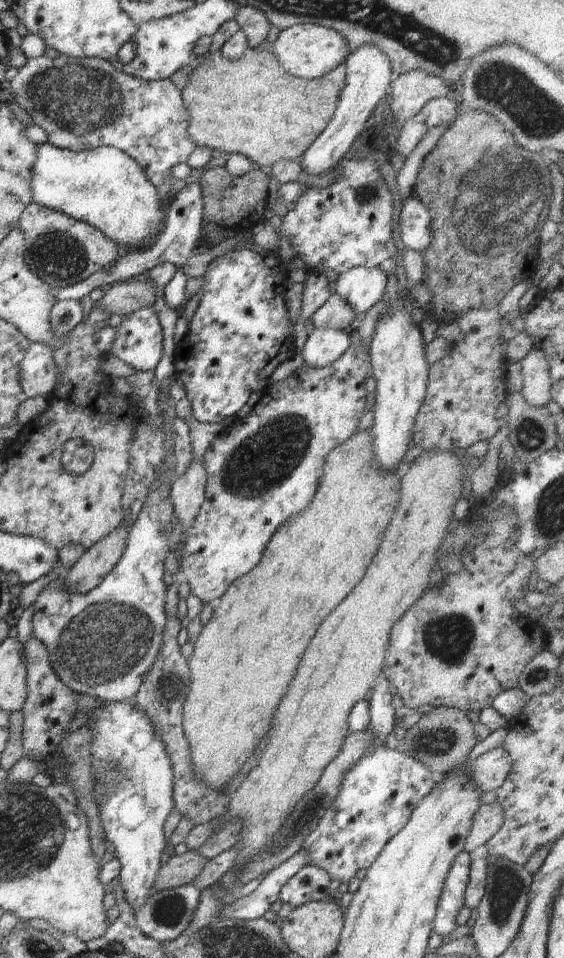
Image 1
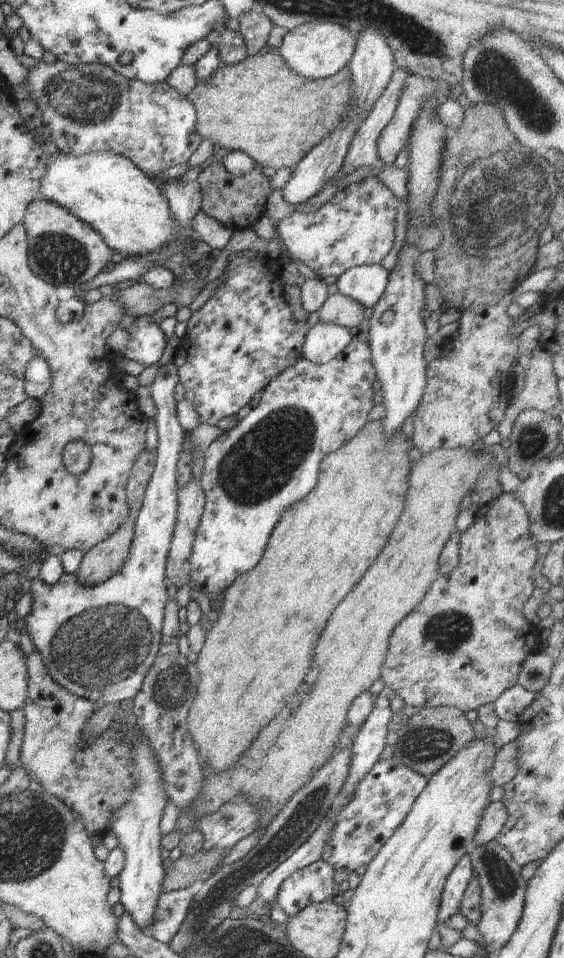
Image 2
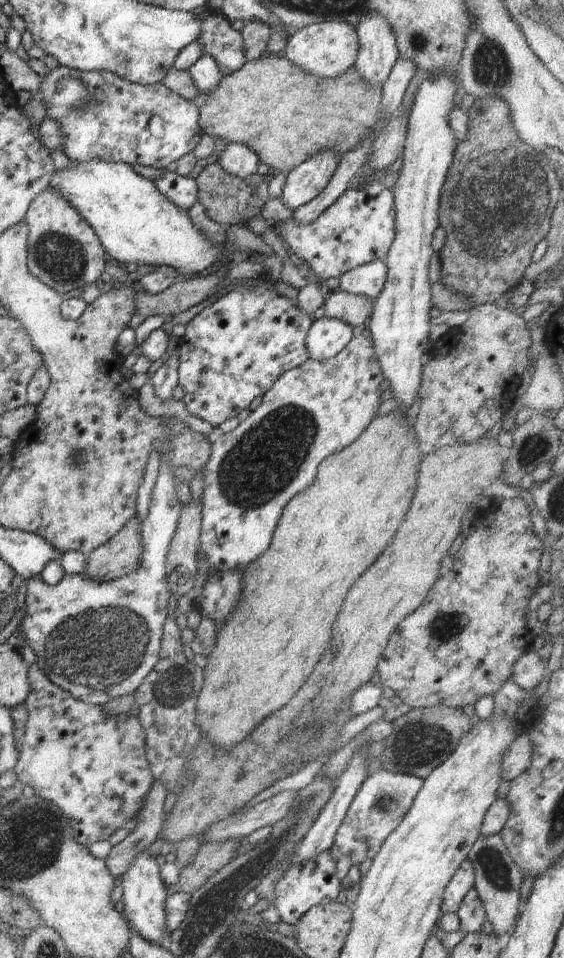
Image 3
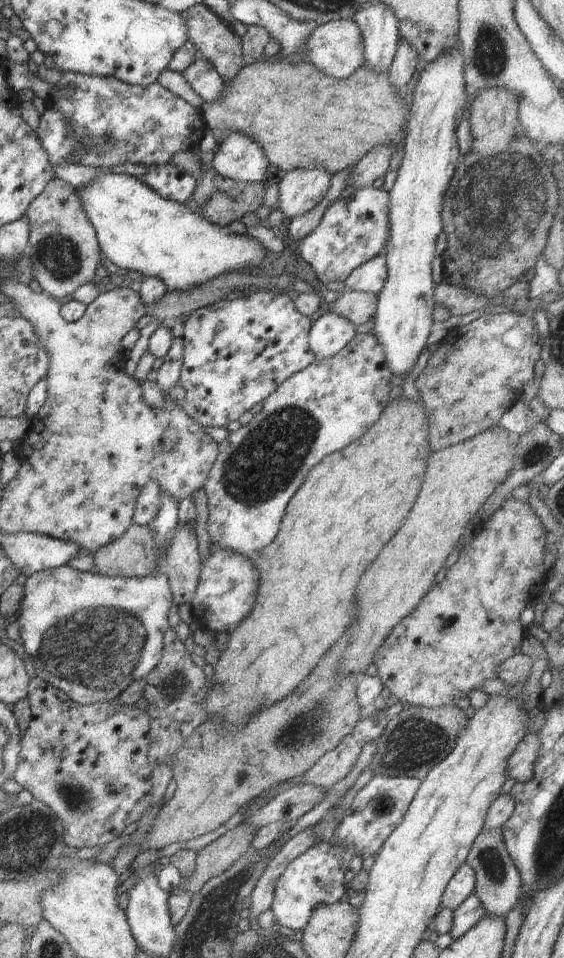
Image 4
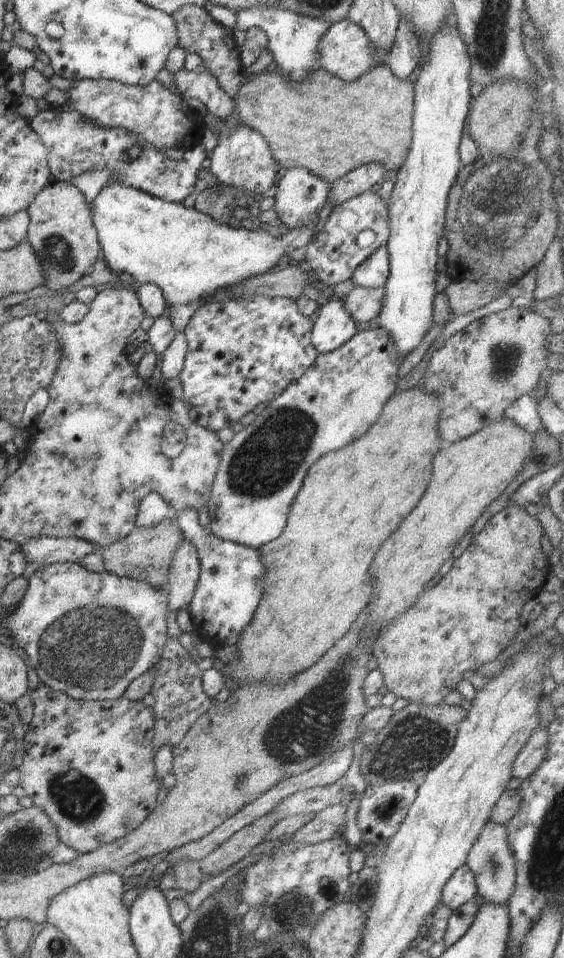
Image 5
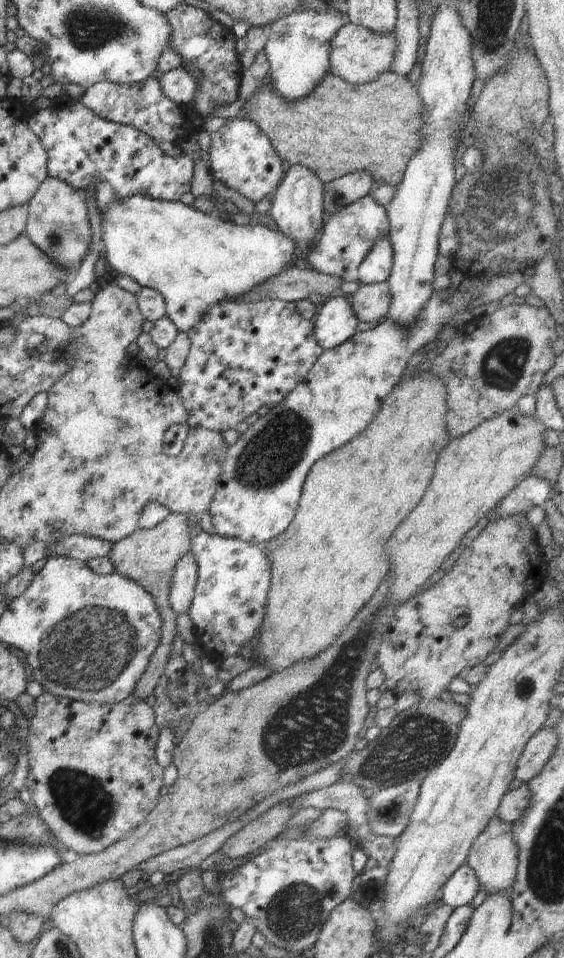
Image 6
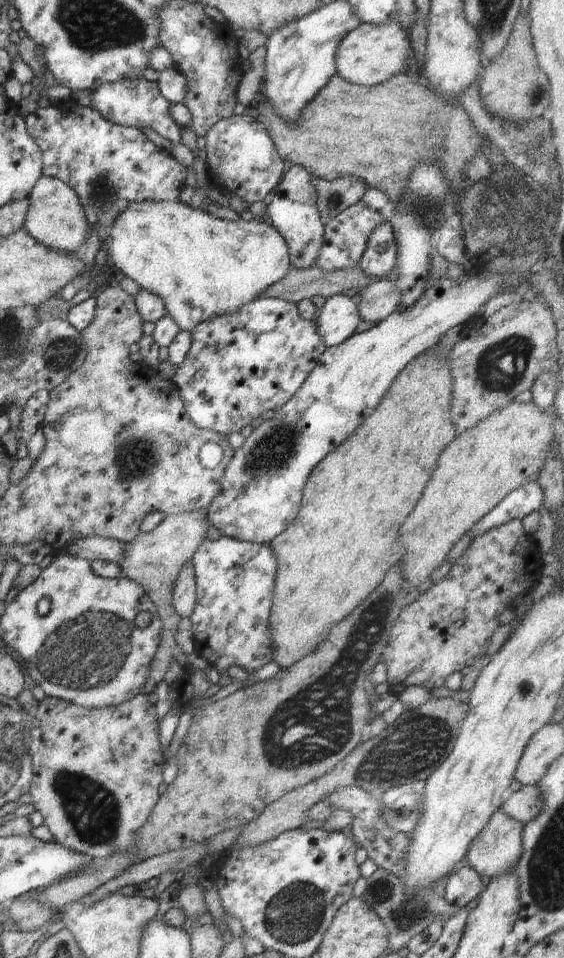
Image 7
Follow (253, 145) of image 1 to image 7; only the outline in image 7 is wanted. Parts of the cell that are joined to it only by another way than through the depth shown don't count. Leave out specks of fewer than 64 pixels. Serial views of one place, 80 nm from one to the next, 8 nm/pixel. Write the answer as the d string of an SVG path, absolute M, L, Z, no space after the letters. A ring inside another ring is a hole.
M413 72L397 74L374 86L357 85L336 74L304 107L295 123L282 120L260 97L250 112L265 126L288 166L303 166L312 176L327 181L356 177L367 188L382 190L394 205L403 200L411 172L418 165L435 163L449 184L442 204L436 205L431 200L413 201L418 204L419 222L432 235L448 214L458 212L452 190L458 182L467 183L465 170L472 159L482 155L485 142L458 102L443 100L418 83Z

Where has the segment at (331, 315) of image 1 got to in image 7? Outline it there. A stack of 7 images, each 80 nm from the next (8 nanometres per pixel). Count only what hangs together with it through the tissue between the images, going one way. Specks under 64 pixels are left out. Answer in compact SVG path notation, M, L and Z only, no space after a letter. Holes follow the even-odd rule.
M375 280L356 297L361 318L382 322L401 306L401 292L394 281Z

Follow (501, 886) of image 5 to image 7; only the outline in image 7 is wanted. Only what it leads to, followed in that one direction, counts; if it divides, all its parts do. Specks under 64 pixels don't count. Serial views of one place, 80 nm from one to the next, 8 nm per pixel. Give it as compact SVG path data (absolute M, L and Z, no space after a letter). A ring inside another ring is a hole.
M502 809L496 810L491 814L486 826L470 841L464 863L474 868L484 879L503 873L514 862L518 862L518 858L521 856L522 831L523 824L521 822L508 816Z

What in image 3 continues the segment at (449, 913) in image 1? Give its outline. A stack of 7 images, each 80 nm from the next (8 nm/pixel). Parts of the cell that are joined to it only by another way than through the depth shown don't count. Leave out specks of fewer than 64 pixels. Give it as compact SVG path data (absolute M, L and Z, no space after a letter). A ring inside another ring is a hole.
M468 860L462 862L450 882L446 885L441 902L442 914L456 912L468 891L474 886L475 870Z

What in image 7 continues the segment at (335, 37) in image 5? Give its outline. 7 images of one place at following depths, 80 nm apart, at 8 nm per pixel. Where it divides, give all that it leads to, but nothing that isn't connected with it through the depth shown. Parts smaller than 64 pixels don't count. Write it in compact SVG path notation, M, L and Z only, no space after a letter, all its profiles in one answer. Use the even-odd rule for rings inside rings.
M394 20L379 25L362 23L350 31L337 46L335 63L342 78L357 85L374 86L397 74L412 72L413 57L407 32Z

